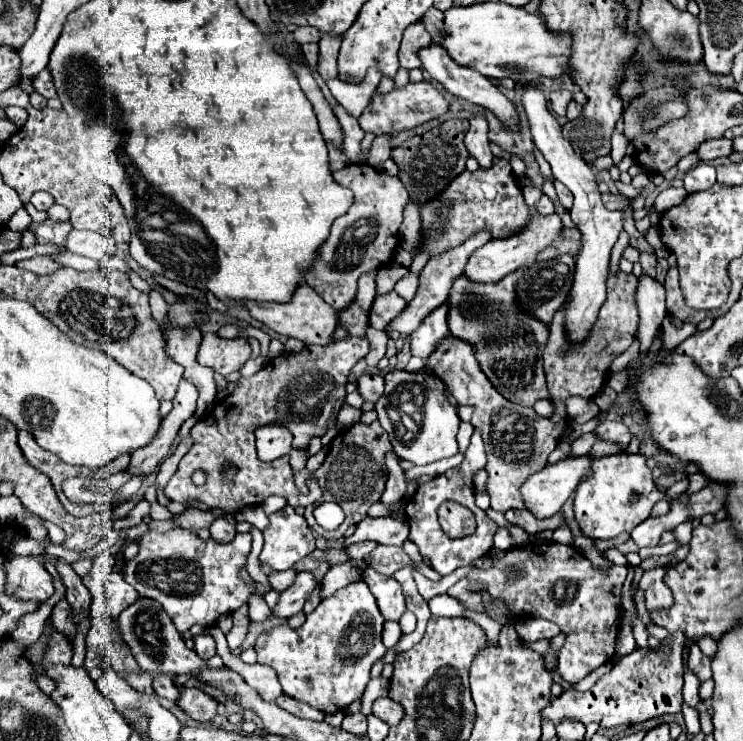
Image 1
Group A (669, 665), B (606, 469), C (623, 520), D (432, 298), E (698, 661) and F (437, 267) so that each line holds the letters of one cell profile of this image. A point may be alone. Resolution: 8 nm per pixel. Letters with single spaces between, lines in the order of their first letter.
A
B C
D F
E

